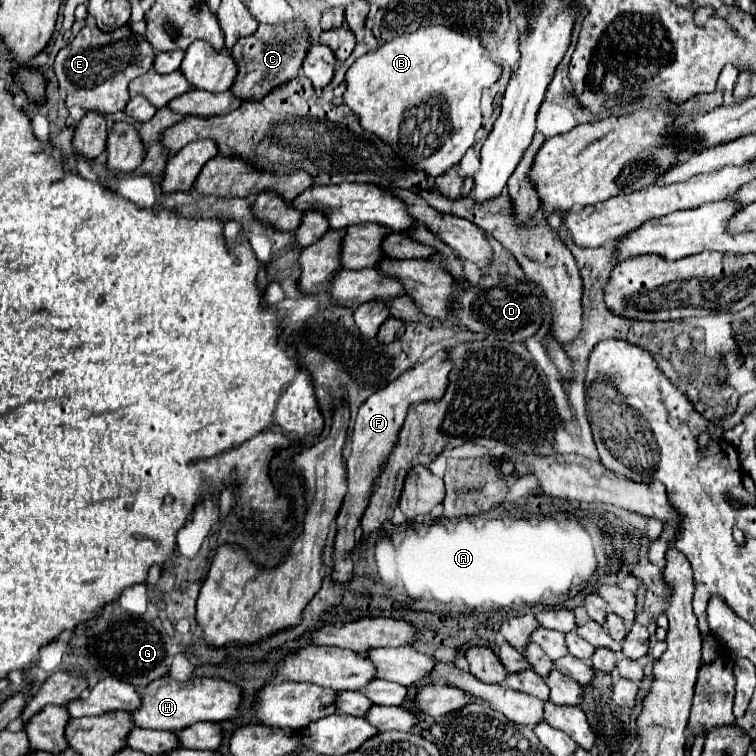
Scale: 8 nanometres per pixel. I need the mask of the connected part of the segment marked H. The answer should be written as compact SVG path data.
M171 677L157 679L149 683L143 693L145 705L137 713L131 713L137 727L145 729L167 729L167 731L181 731L199 721L229 721L239 715L241 705L241 687L223 679L209 679L209 677L195 677L191 681L175 681Z

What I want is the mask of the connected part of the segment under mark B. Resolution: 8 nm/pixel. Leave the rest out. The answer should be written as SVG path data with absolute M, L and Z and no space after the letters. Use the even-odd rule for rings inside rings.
M429 25L395 37L359 57L345 75L347 91L343 99L349 109L359 115L365 129L381 135L393 149L401 149L401 155L409 155L417 169L423 169L427 177L435 179L459 163L465 151L475 143L475 135L481 129L483 89L491 87L499 77L501 67L485 57L479 37L445 25Z

